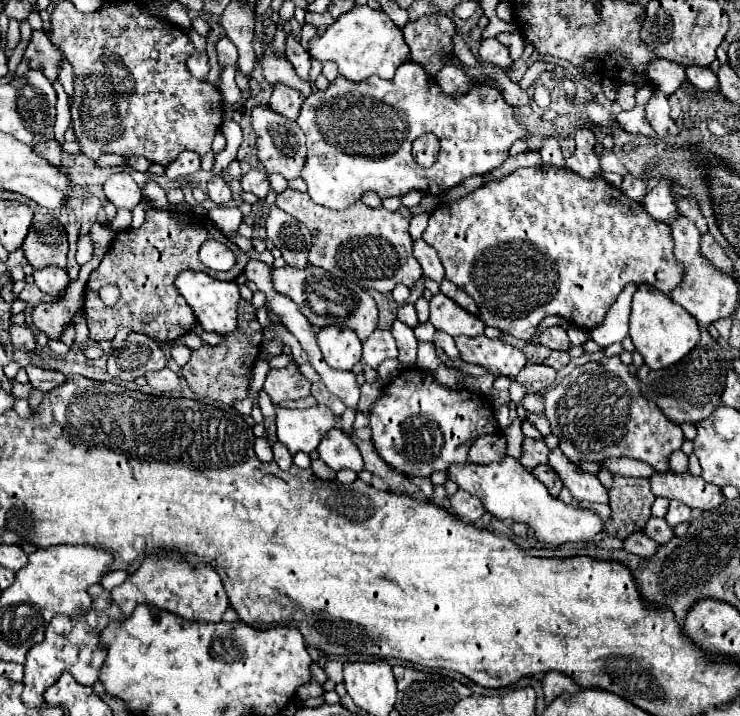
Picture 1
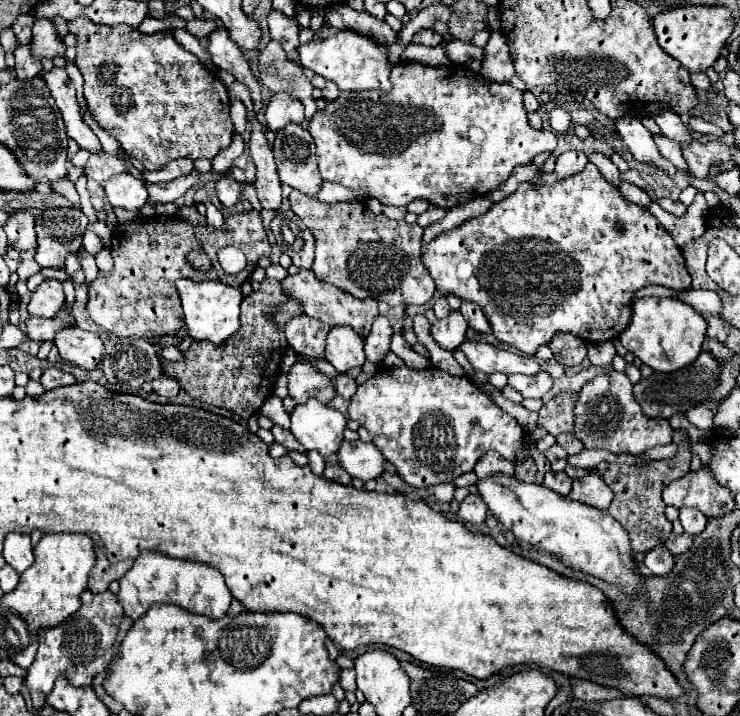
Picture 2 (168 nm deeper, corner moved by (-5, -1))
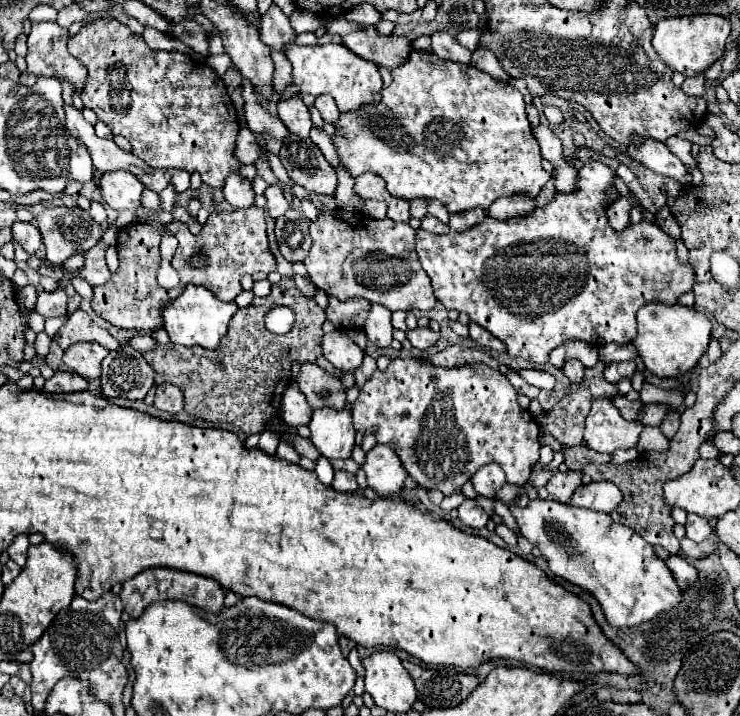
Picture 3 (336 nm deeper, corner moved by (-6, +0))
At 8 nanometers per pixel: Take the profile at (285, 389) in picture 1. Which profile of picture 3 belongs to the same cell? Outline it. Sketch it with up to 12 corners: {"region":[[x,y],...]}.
{"region":[[302,363],[296,383],[312,409],[344,409],[340,377]]}

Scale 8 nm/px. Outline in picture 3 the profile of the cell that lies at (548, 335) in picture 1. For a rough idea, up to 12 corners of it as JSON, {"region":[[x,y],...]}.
{"region":[[576,359],[566,361],[564,375],[570,383],[584,381],[584,365]]}

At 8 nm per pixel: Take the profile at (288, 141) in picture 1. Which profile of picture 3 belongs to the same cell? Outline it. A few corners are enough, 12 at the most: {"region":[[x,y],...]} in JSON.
{"region":[[290,135],[280,161],[296,185],[334,195],[336,171],[310,139]]}

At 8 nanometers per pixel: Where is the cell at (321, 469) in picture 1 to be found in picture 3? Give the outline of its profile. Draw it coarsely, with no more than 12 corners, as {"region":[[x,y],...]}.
{"region":[[346,471],[336,473],[332,487],[342,493],[358,491],[356,477]]}

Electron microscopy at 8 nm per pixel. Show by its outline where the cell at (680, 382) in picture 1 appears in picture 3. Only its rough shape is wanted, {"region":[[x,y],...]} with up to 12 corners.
{"region":[[624,395],[614,397],[622,417],[634,421],[642,409],[642,401],[628,401]]}

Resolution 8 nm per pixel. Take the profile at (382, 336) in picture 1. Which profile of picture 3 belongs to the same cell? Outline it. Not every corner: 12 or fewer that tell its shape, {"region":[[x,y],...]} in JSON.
{"region":[[372,305],[366,335],[378,347],[390,347],[390,311]]}

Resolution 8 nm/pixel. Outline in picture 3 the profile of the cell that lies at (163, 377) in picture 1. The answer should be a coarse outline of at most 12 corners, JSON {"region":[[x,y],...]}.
{"region":[[176,385],[156,387],[154,407],[168,413],[182,409],[182,393]]}

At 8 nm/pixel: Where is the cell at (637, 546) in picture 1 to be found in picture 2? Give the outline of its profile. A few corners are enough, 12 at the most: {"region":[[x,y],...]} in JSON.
{"region":[[661,546],[645,552],[643,564],[653,576],[673,568],[673,554]]}

